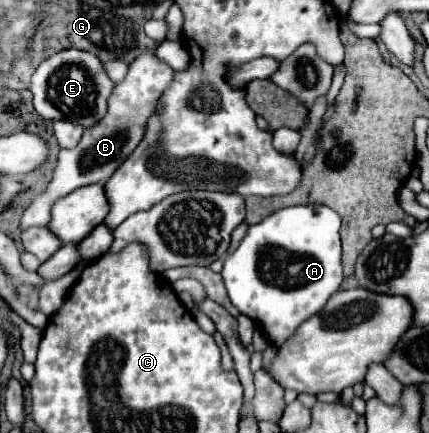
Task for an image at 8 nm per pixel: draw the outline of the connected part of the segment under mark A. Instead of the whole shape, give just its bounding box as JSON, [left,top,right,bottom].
[221,205,341,347]

